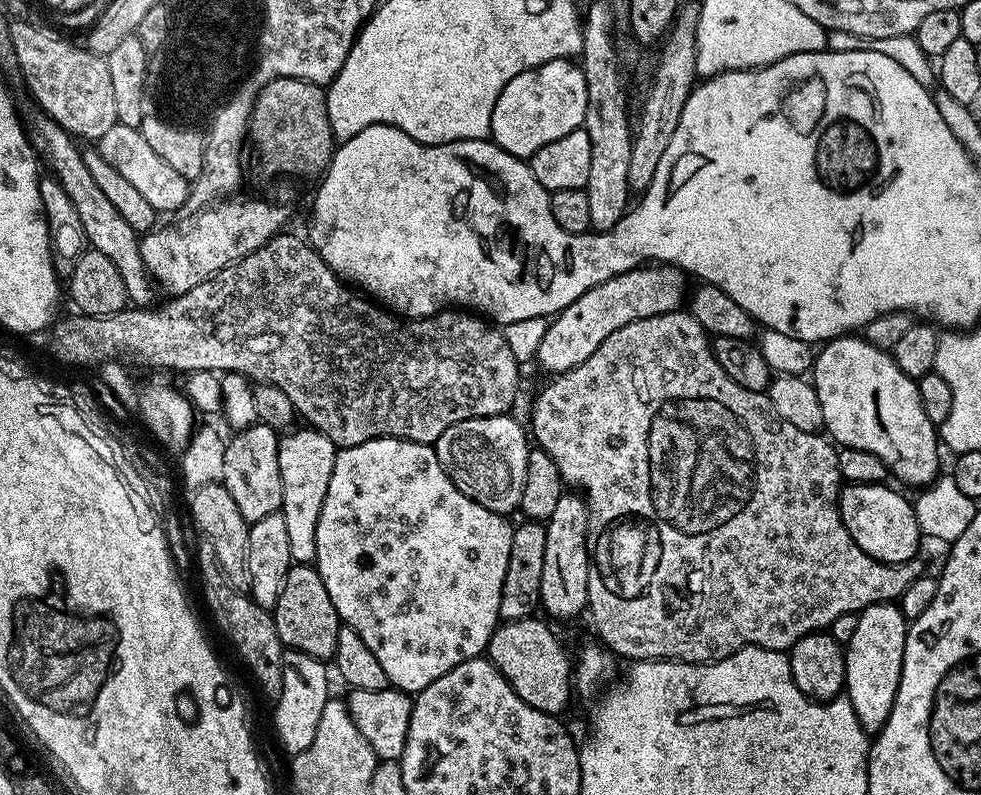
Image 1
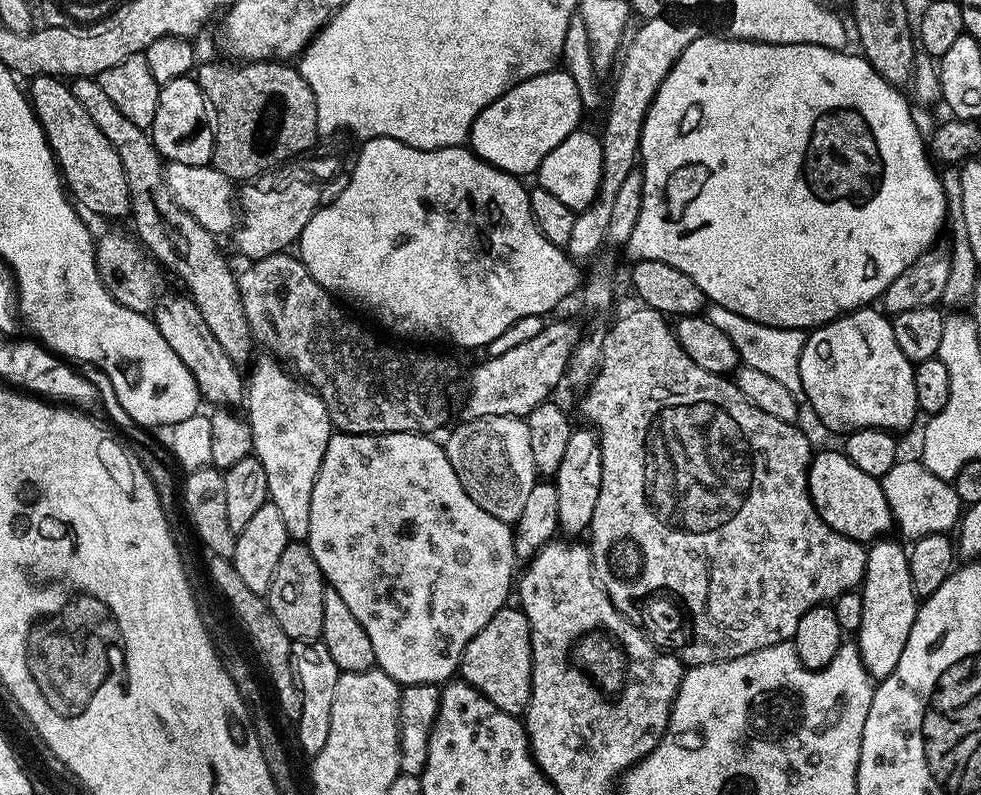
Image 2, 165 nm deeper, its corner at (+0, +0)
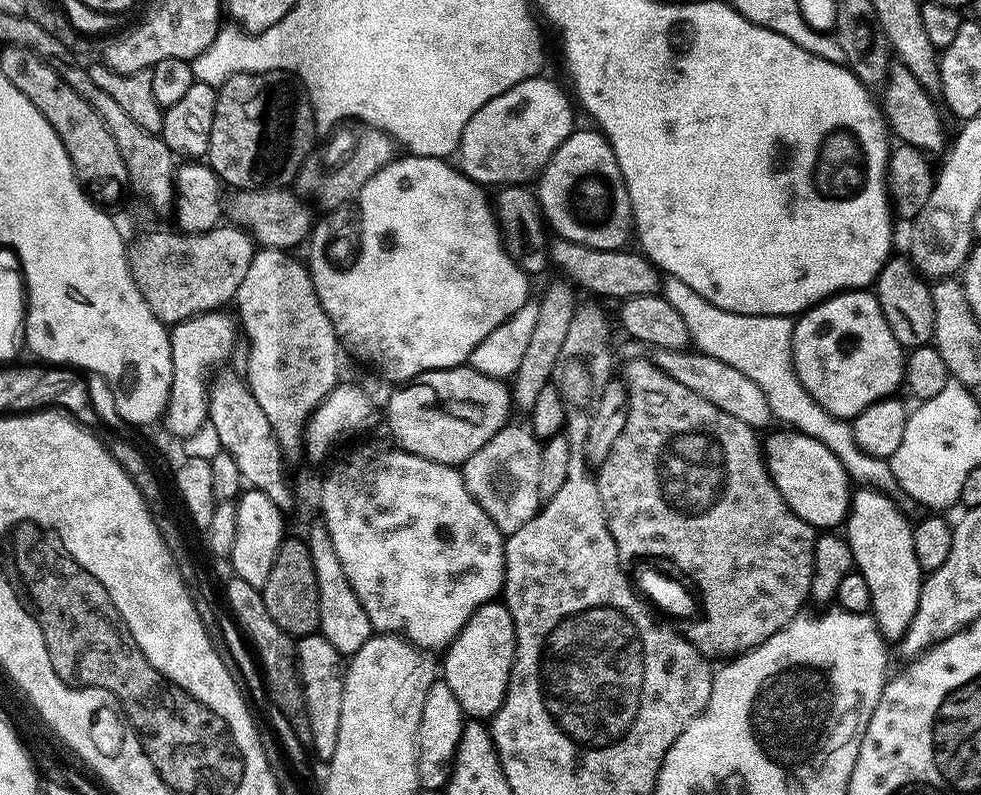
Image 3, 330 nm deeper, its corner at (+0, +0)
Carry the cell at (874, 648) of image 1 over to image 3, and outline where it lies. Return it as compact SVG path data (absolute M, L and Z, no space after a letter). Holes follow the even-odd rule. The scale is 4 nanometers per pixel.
M857 487L852 494L852 506L848 510L846 521L846 539L852 551L852 563L855 571L866 578L870 585L870 615L880 628L885 641L898 642L906 634L914 614L918 610L918 598L924 585L924 576L918 566L918 557L914 554L914 524L904 517L904 512L892 501L887 492L878 492L874 488Z

